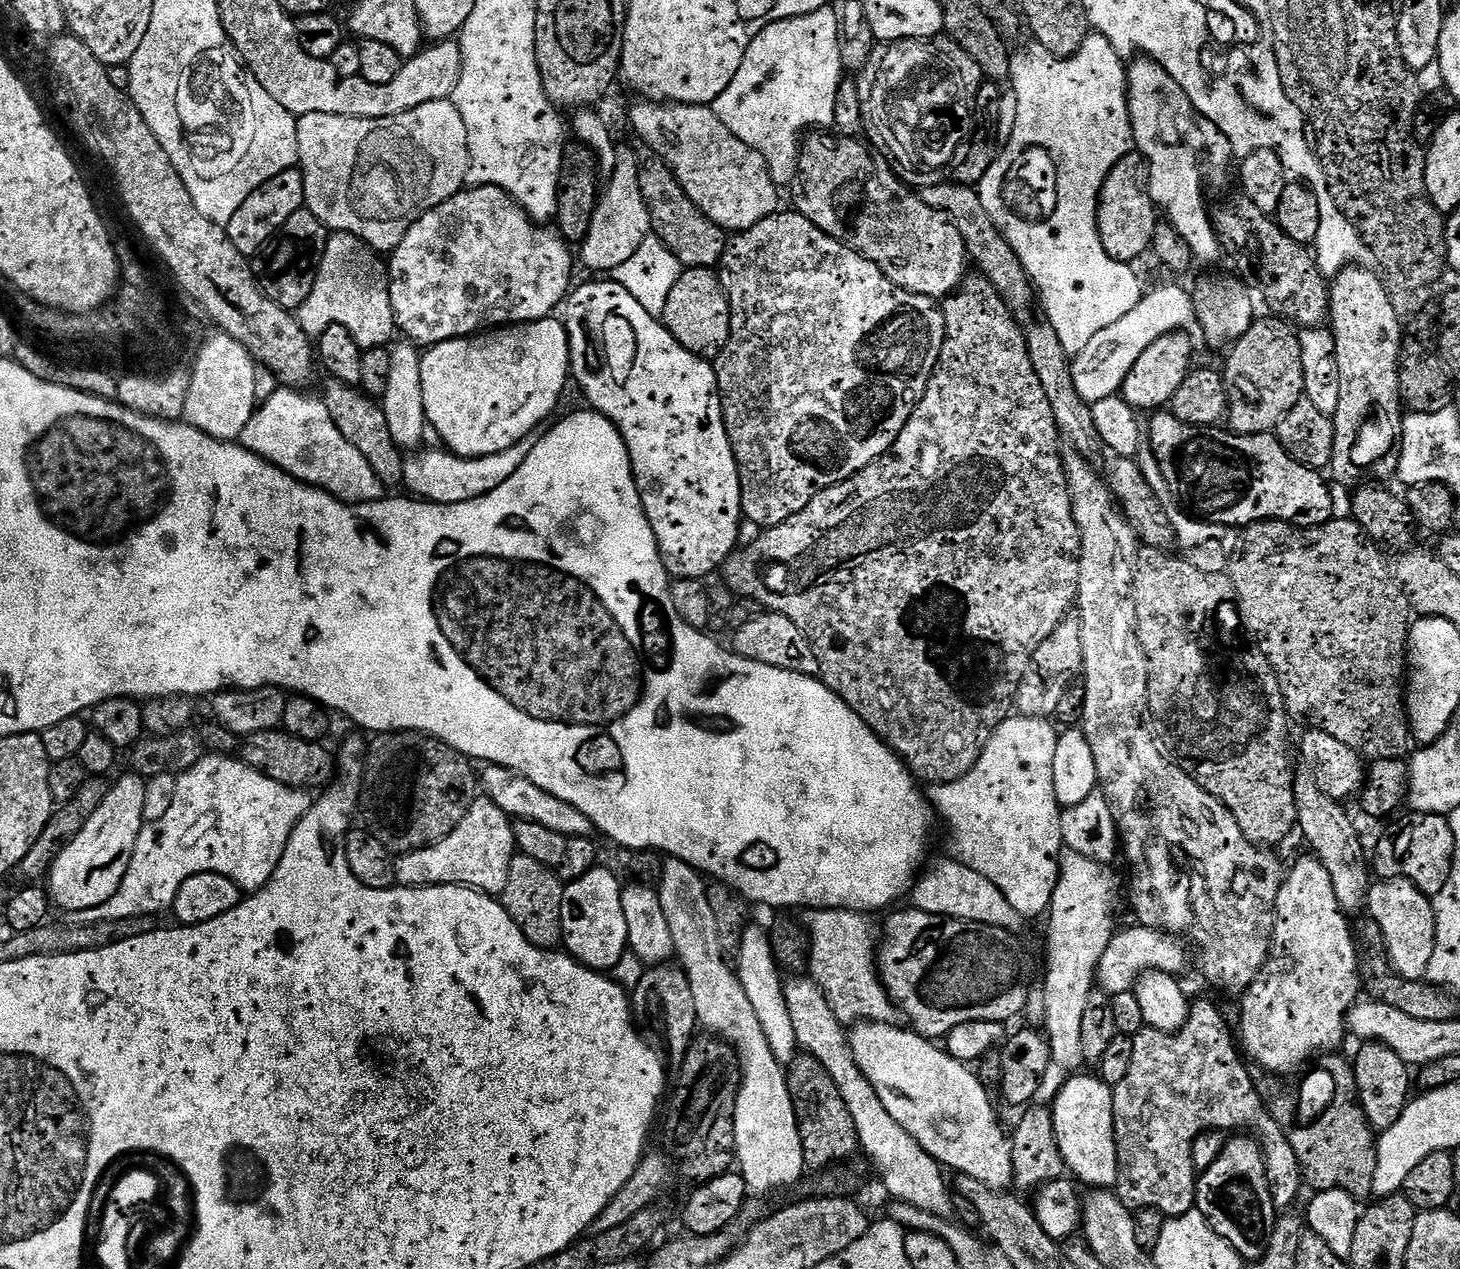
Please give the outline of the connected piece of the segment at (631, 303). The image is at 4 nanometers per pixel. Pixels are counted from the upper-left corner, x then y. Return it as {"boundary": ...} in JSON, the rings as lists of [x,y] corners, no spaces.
{"boundary":[[[592,278],[589,284],[584,284],[581,288],[579,286],[573,287],[568,293],[566,307],[563,309],[563,312],[564,329],[568,332],[568,345],[570,346],[571,375],[574,377],[575,383],[576,380],[580,383],[580,388],[584,391],[585,398],[592,403],[589,405],[595,411],[602,413],[619,430],[626,442],[626,450],[630,454],[632,473],[636,479],[640,501],[644,507],[646,518],[654,530],[654,538],[664,563],[664,569],[667,570],[669,577],[672,578],[682,580],[708,578],[708,575],[715,568],[717,571],[724,561],[733,552],[737,551],[738,528],[742,517],[740,511],[740,475],[738,474],[736,459],[726,434],[724,411],[720,405],[720,391],[716,381],[715,367],[700,356],[690,354],[690,350],[686,350],[681,346],[657,317],[650,315],[646,310],[642,310],[642,302],[638,302],[638,298],[634,298],[634,294],[630,294],[627,284],[619,283],[615,279]]]}

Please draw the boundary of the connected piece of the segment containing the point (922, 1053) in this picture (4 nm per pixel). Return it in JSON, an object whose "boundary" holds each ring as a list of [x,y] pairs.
{"boundary":[[[861,1022],[856,1024],[850,1032],[850,1043],[852,1045],[852,1053],[854,1054],[854,1062],[858,1062],[862,1074],[868,1079],[870,1086],[874,1086],[878,1098],[882,1098],[882,1106],[886,1110],[886,1114],[890,1114],[890,1118],[894,1118],[894,1122],[898,1122],[898,1126],[902,1126],[902,1130],[906,1130],[912,1135],[914,1142],[918,1142],[918,1146],[922,1146],[922,1150],[926,1150],[926,1154],[933,1156],[945,1169],[953,1168],[953,1173],[969,1175],[970,1178],[977,1179],[978,1182],[982,1182],[983,1185],[992,1188],[996,1192],[1003,1193],[1005,1190],[1011,1189],[1014,1184],[1012,1178],[1012,1145],[1006,1132],[1000,1129],[1000,1124],[996,1121],[996,1112],[992,1109],[994,1108],[994,1102],[987,1096],[986,1090],[983,1088],[982,1082],[979,1081],[977,1073],[967,1063],[955,1060],[939,1043],[933,1042],[929,1037],[919,1036],[917,1032],[913,1032],[907,1027],[904,1027],[905,1029],[898,1027],[891,1024]]]}

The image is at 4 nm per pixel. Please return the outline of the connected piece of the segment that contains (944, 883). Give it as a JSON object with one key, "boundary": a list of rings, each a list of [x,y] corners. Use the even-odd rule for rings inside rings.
{"boundary":[[[955,857],[936,858],[919,873],[910,890],[911,905],[924,913],[952,917],[955,920],[974,922],[1019,933],[1024,918],[1014,910],[1006,896],[982,874],[970,870]]]}

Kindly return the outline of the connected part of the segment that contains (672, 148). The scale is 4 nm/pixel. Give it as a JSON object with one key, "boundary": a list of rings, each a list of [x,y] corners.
{"boundary":[[[639,102],[628,112],[628,120],[636,131],[636,140],[639,143],[650,146],[670,166],[672,173],[678,178],[682,190],[710,218],[717,226],[727,230],[729,233],[744,232],[752,228],[762,218],[771,216],[773,212],[781,207],[778,185],[771,180],[770,170],[764,161],[762,154],[752,150],[717,118],[711,107],[703,104],[673,104],[671,102]]]}

